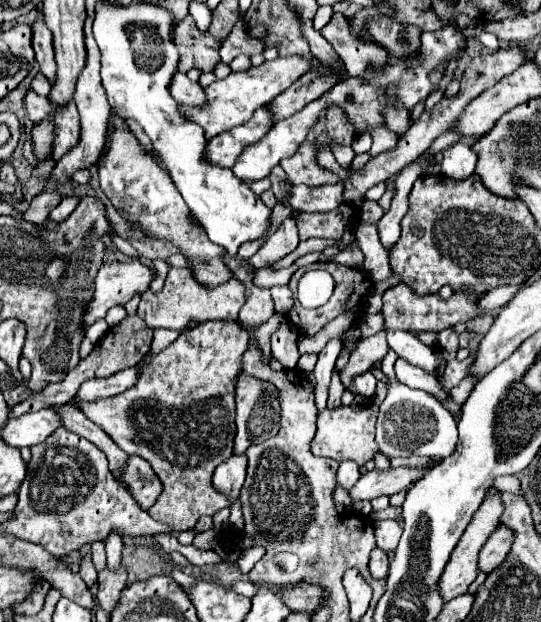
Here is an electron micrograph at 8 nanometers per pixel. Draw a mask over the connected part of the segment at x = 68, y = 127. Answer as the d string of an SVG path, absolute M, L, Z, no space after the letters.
M68 102L66 106L54 106L56 112L56 128L54 128L54 148L52 158L58 162L68 148L72 148L80 136L80 118L76 112L76 104Z

